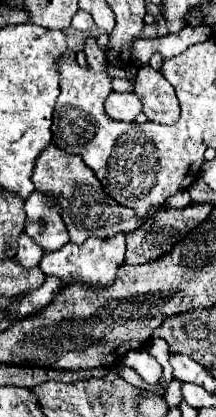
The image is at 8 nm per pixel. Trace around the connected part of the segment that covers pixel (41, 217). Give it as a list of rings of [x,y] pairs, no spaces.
[[[33,192],[25,202],[27,224],[25,234],[43,248],[43,252],[55,252],[69,242],[67,228],[61,220],[61,208],[49,202],[47,196]]]

